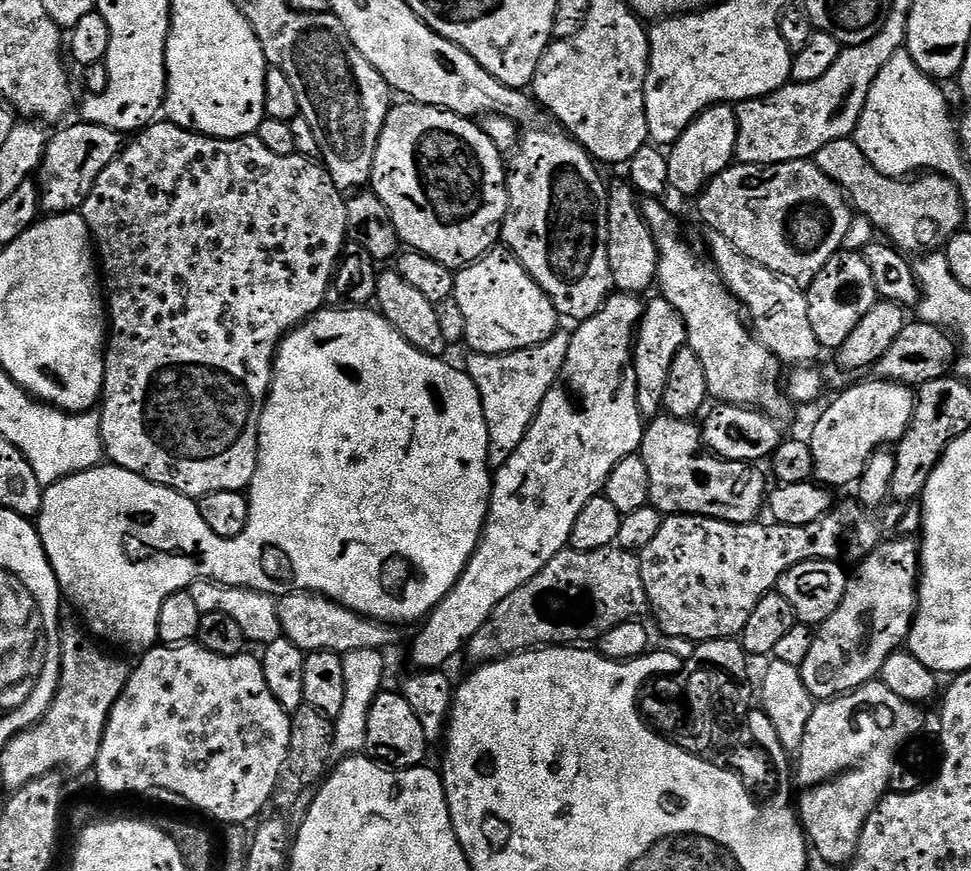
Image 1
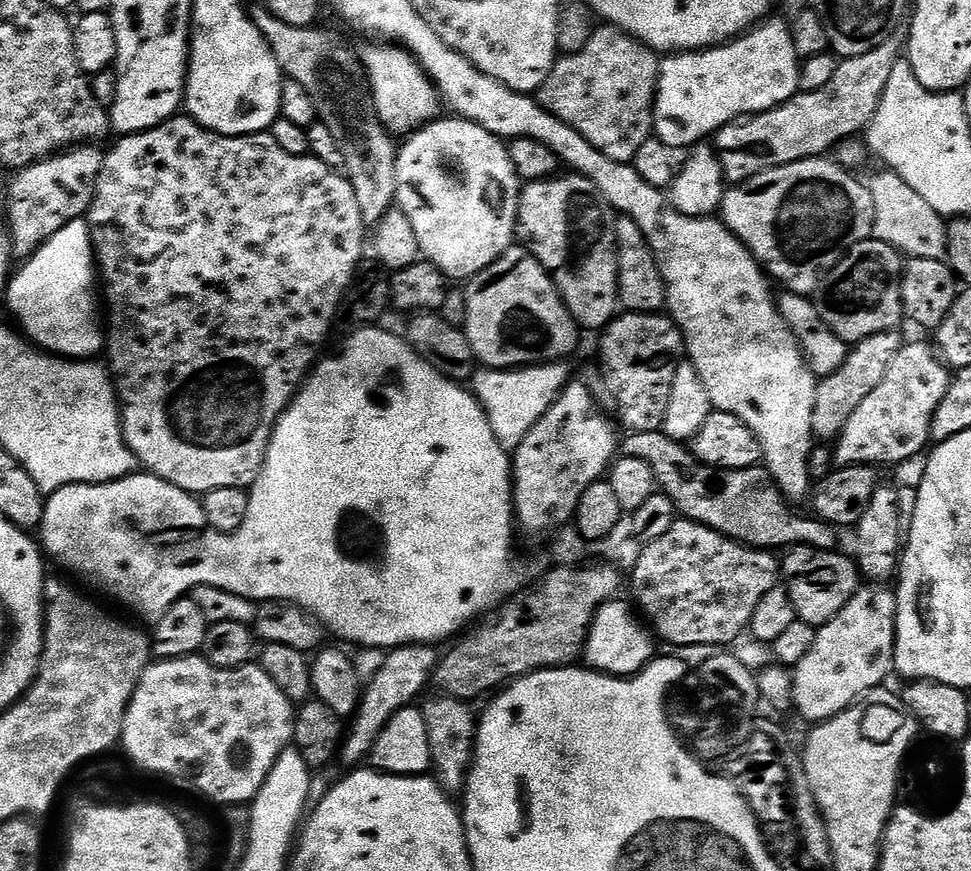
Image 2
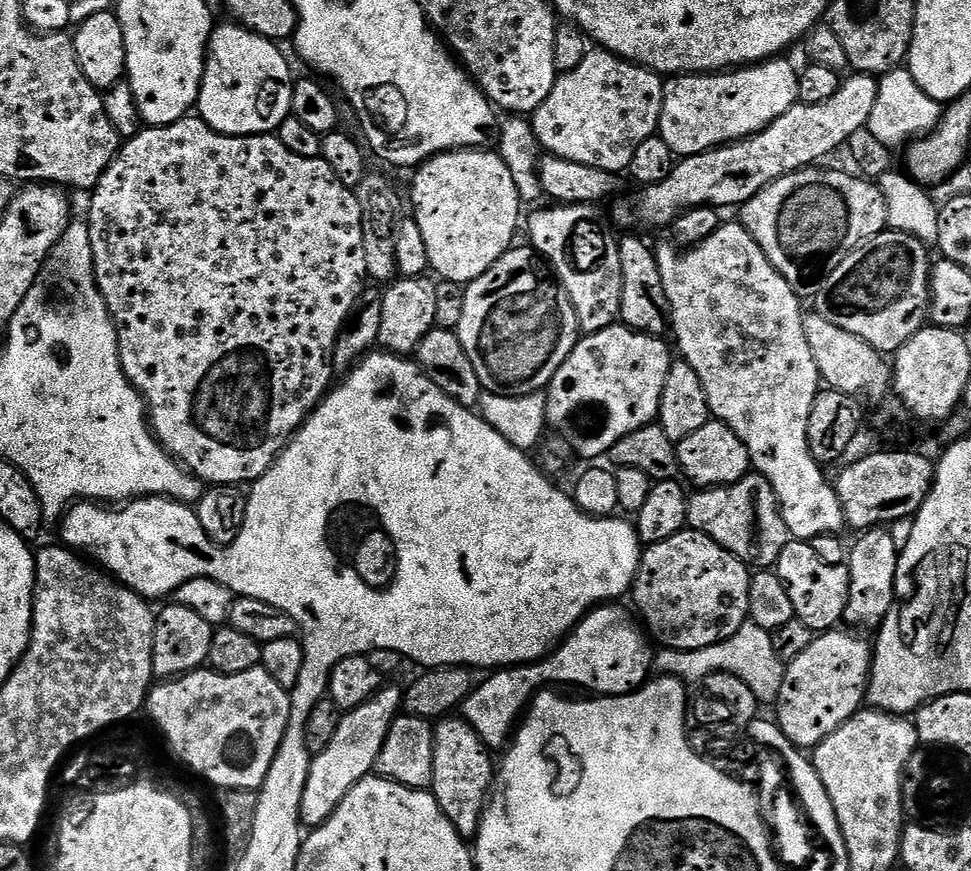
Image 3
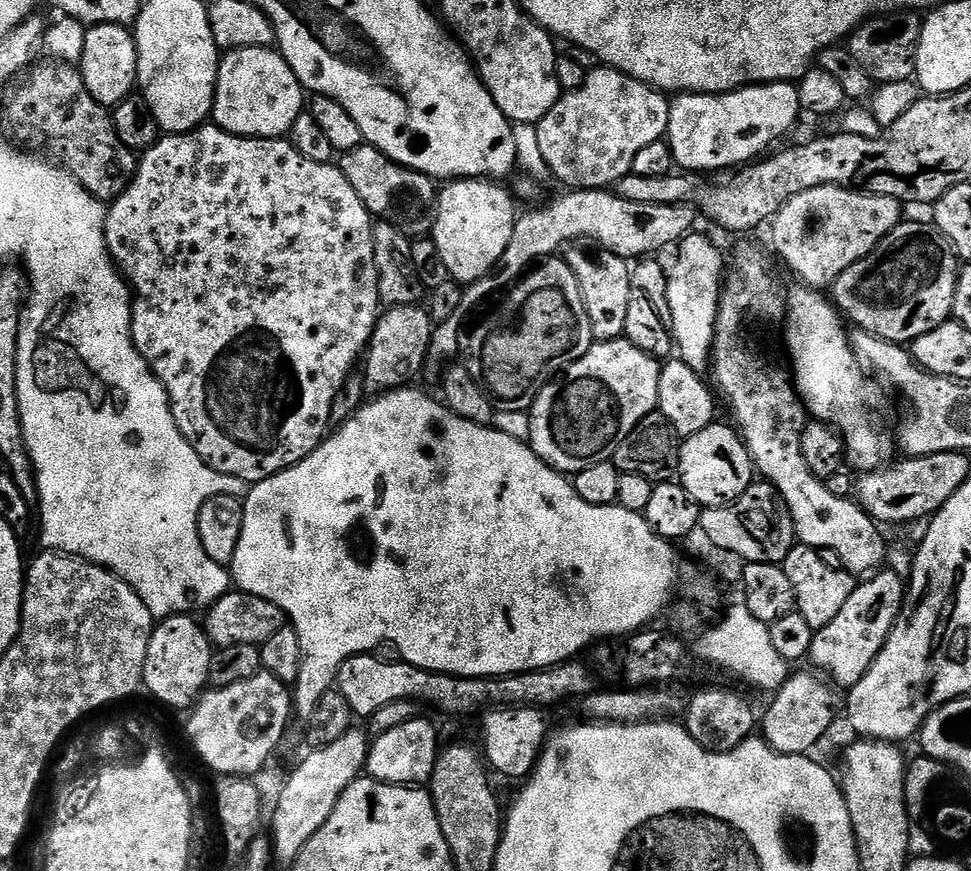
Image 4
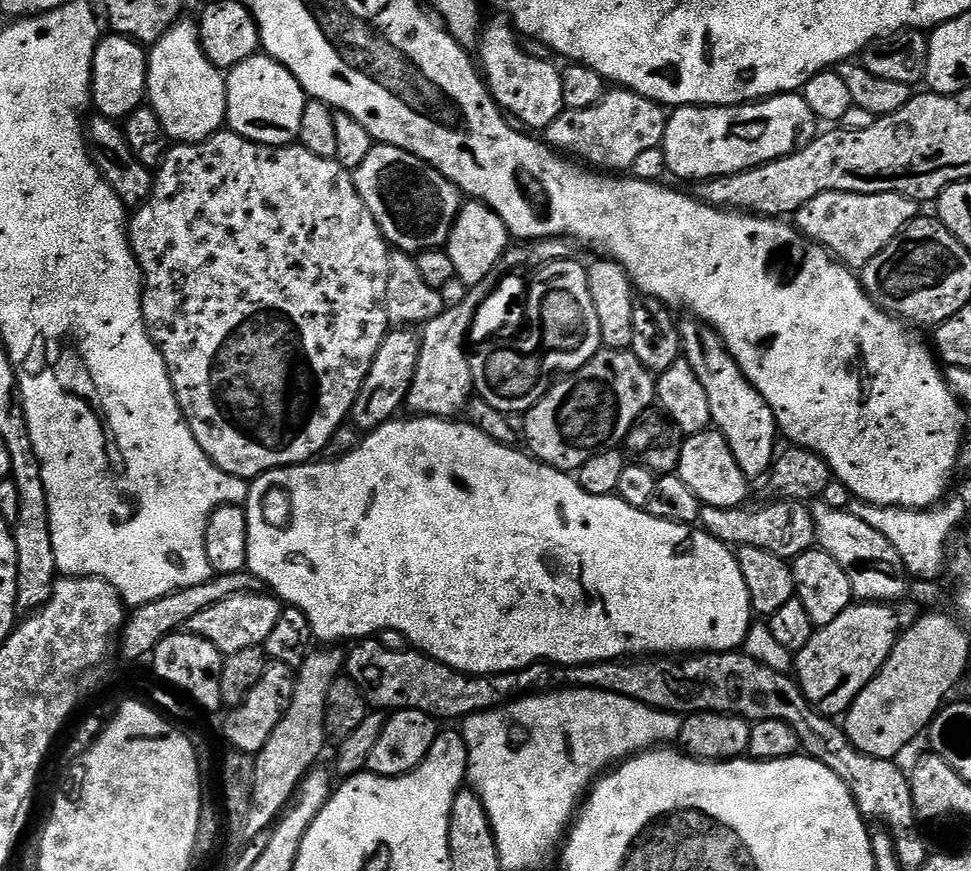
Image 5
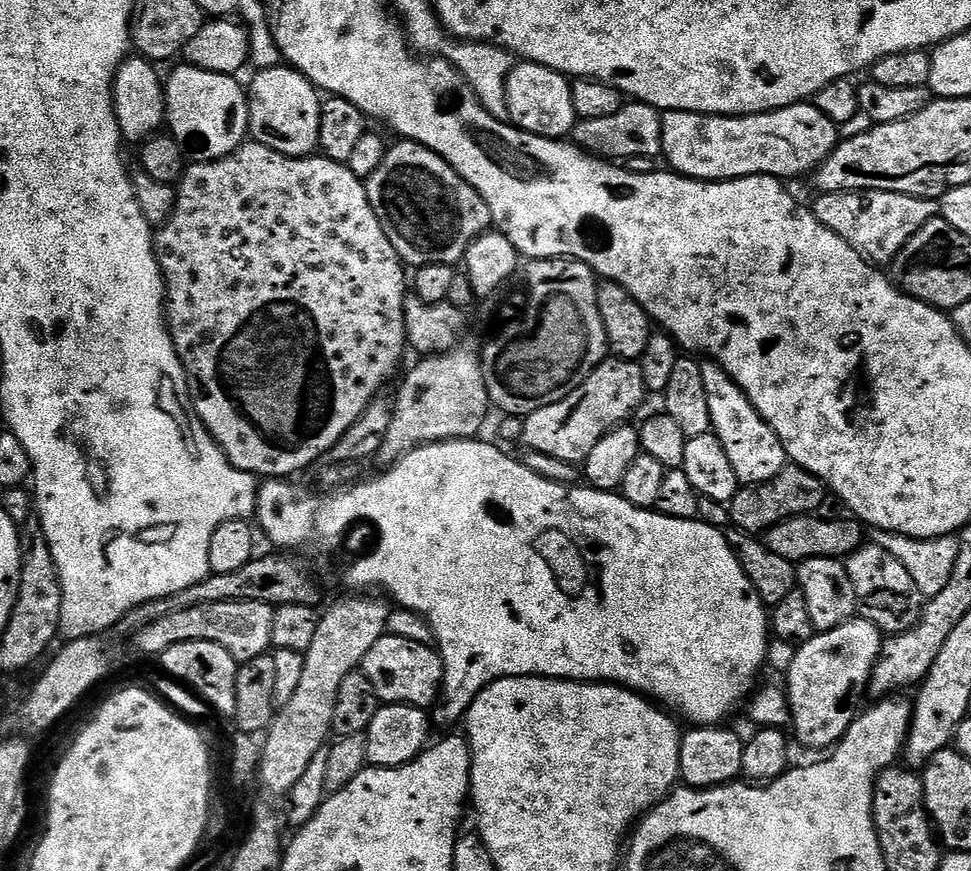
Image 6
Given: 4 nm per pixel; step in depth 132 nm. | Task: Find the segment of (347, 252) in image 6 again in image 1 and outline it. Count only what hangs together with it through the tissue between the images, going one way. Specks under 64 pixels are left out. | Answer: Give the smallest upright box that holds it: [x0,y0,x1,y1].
[82,122,349,498]

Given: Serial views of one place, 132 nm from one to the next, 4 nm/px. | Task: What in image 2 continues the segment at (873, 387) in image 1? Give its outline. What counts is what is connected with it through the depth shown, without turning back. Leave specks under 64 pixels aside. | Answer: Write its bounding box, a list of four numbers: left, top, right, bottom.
[834,343,953,468]

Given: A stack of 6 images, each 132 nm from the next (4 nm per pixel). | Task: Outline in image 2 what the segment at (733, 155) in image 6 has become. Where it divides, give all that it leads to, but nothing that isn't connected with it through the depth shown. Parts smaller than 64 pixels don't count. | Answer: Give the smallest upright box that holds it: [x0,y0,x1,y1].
[652,19,802,150]

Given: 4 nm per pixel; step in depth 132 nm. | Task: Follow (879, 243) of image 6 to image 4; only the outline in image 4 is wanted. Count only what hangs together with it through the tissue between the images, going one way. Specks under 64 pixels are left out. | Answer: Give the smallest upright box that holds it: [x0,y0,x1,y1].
[772,184,902,290]

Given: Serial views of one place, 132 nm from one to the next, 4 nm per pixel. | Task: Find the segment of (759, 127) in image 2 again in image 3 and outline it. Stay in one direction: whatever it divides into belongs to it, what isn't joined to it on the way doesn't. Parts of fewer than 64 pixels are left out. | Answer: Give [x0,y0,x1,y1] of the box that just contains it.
[636,74,877,229]

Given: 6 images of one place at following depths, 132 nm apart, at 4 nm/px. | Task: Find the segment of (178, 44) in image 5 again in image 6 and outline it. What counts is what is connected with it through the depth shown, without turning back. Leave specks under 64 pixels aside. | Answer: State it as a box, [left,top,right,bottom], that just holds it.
[164,63,250,160]

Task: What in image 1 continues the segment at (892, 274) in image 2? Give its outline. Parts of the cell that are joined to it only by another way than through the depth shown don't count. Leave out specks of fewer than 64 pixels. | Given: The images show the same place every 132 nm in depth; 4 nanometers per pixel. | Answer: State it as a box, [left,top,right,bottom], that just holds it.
[806,250,881,350]

